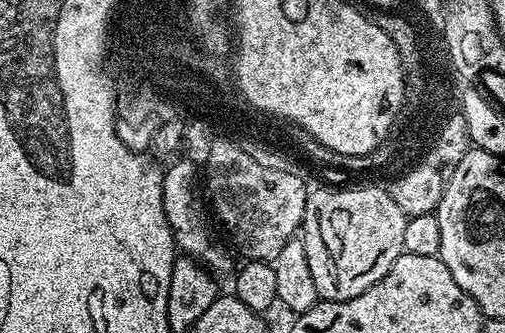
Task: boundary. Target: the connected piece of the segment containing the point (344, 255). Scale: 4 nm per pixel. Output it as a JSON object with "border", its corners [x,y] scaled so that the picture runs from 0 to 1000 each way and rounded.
{"border":[[[756,559],[752,562],[632,562],[610,571],[608,601],[604,604],[604,640],[600,643],[600,676],[596,685],[596,715],[604,736],[604,772],[612,772],[612,811],[620,817],[620,847],[628,856],[628,880],[634,901],[646,904],[683,904],[691,892],[707,892],[715,880],[723,880],[723,868],[731,868],[731,856],[739,856],[747,844],[754,844],[754,832],[762,832],[762,820],[770,820],[770,808],[778,796],[778,784],[786,784],[786,772],[800,763],[798,721],[802,682],[810,649],[794,640],[794,628],[786,628],[786,616],[778,607],[778,592],[770,592],[770,580]]]}

